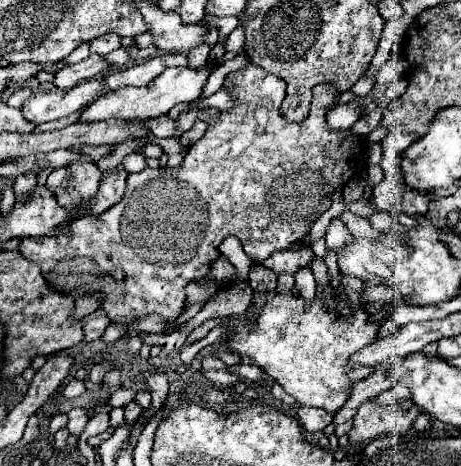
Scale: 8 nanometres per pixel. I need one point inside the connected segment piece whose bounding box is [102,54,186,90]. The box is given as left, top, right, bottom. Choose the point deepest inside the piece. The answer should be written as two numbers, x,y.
139,74

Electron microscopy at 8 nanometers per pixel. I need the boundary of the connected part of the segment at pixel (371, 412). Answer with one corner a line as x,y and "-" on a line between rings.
404,400
402,404
376,406
374,402
360,404
360,410
354,416
354,426
348,434
350,444
364,444
366,440
374,440
382,434
388,436
404,436
420,410
412,400

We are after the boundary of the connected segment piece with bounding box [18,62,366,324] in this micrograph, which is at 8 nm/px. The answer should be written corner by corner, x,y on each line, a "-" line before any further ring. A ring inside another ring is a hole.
252,62
230,72
224,80
224,88
232,96
232,110
220,112
218,118
208,122
208,130
188,148
180,168
144,168
142,172
130,174
122,202
104,214
74,220
74,224
68,224
70,230
60,236
24,238
20,242
18,250
22,256
40,264
44,278
54,290
64,292
74,300
98,292
104,302
102,310
106,310
114,324
128,324
146,314
176,320
188,304
186,286
208,278
210,266
220,256
216,246
220,246
224,238
234,234
242,242
250,260
260,264
274,252
288,250
294,242
302,240
310,232
314,220
328,210
330,196
358,176
358,170
364,170
366,142
358,138
354,140
350,130
332,130
324,120
324,112
338,106
340,92
334,84
324,82
314,88
312,110
302,124
292,124
278,112
278,106
286,96
286,82
-
112,268
122,268
126,272
124,282
118,284
108,276

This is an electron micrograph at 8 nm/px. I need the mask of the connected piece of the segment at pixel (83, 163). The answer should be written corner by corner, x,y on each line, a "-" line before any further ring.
76,160
66,168
56,168
48,176
48,184
58,202
70,208
78,200
90,200
98,190
100,178
102,172
92,160

